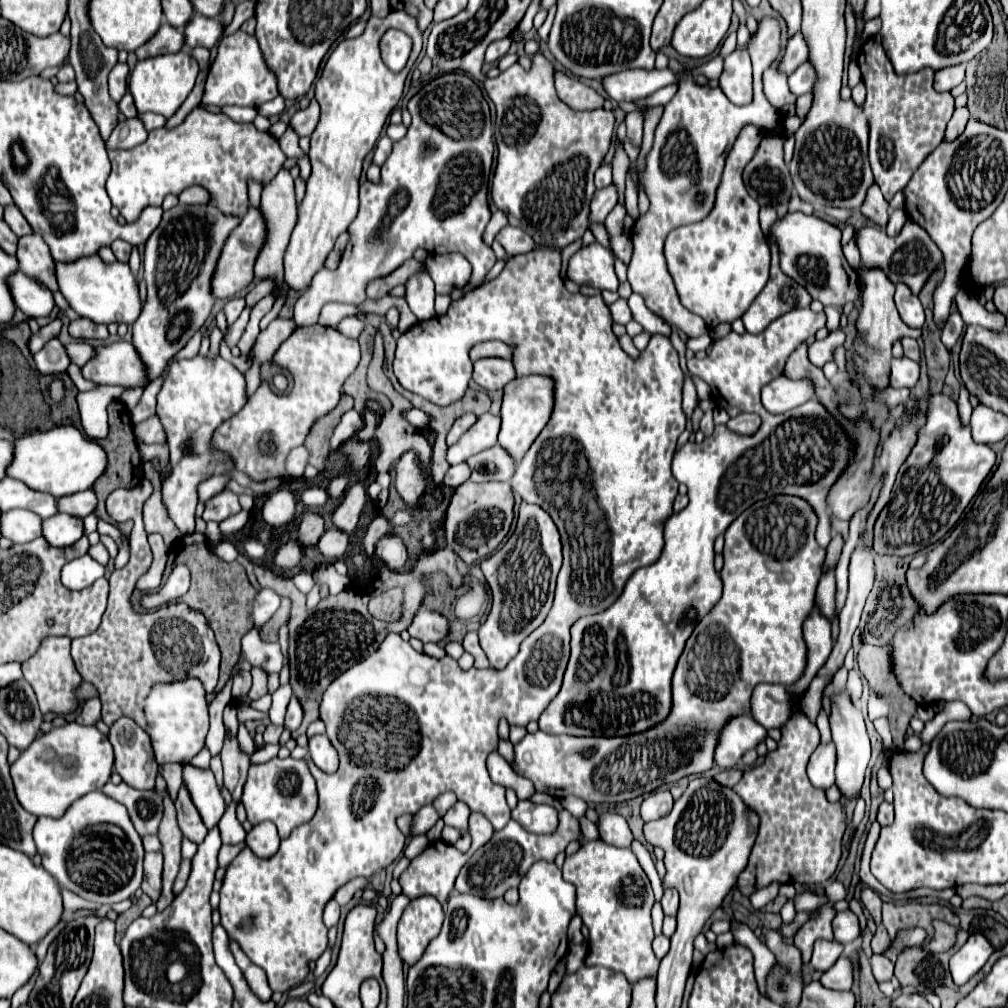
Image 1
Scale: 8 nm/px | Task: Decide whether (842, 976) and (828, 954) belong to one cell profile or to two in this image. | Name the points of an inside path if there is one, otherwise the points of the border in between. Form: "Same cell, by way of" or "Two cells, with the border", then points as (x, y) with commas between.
Two cells, with the border (823, 973), (826, 972), (826, 970), (829, 970), (832, 966), (834, 966), (834, 964), (843, 956)

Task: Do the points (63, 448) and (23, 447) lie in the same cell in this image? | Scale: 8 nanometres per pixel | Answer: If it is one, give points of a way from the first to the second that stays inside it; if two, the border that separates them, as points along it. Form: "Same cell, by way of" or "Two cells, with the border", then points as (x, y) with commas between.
Same cell, by way of (43, 452)

